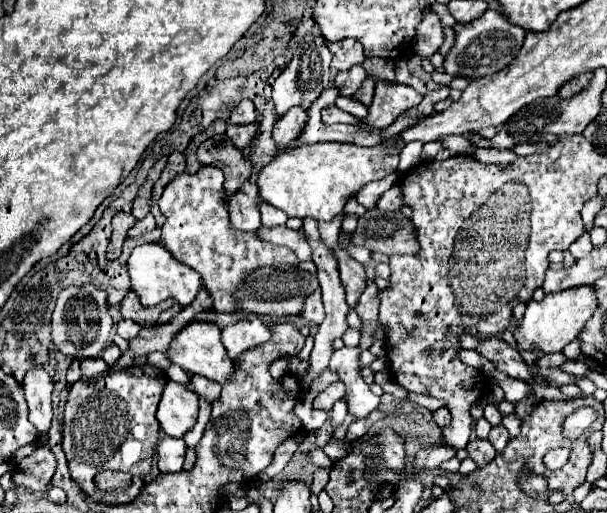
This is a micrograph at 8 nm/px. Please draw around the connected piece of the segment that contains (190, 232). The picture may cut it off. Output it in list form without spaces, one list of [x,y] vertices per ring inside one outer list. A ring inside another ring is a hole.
[[[201,166],[195,174],[187,170],[175,176],[163,190],[159,208],[167,218],[163,224],[163,246],[183,264],[195,268],[213,298],[217,312],[237,312],[235,292],[247,274],[259,266],[298,265],[295,253],[286,246],[263,242],[257,232],[237,232],[229,222],[229,204],[225,200],[223,172],[217,166]]]

